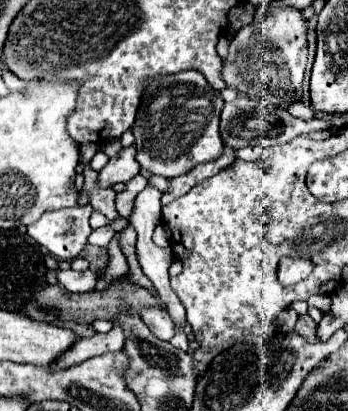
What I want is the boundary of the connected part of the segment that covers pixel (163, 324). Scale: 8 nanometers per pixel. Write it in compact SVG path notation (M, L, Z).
M149 306L149 308L143 308L139 314L157 338L161 338L161 340L173 338L173 320L169 318L167 310L163 310L159 306Z

